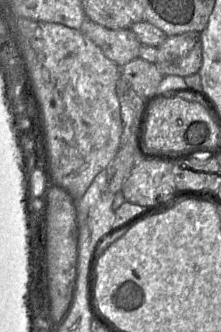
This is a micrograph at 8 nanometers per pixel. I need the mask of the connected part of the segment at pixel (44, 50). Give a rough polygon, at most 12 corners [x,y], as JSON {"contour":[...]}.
{"contour":[[17,24],[75,202],[122,144],[121,67],[80,29]]}

